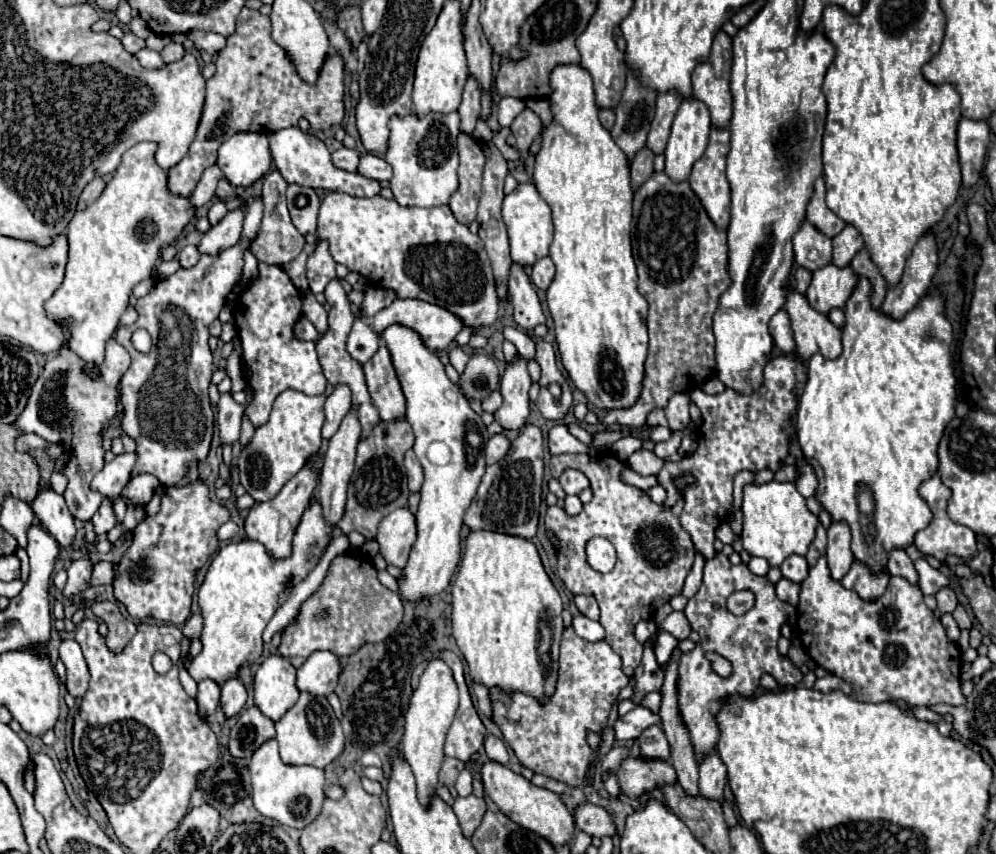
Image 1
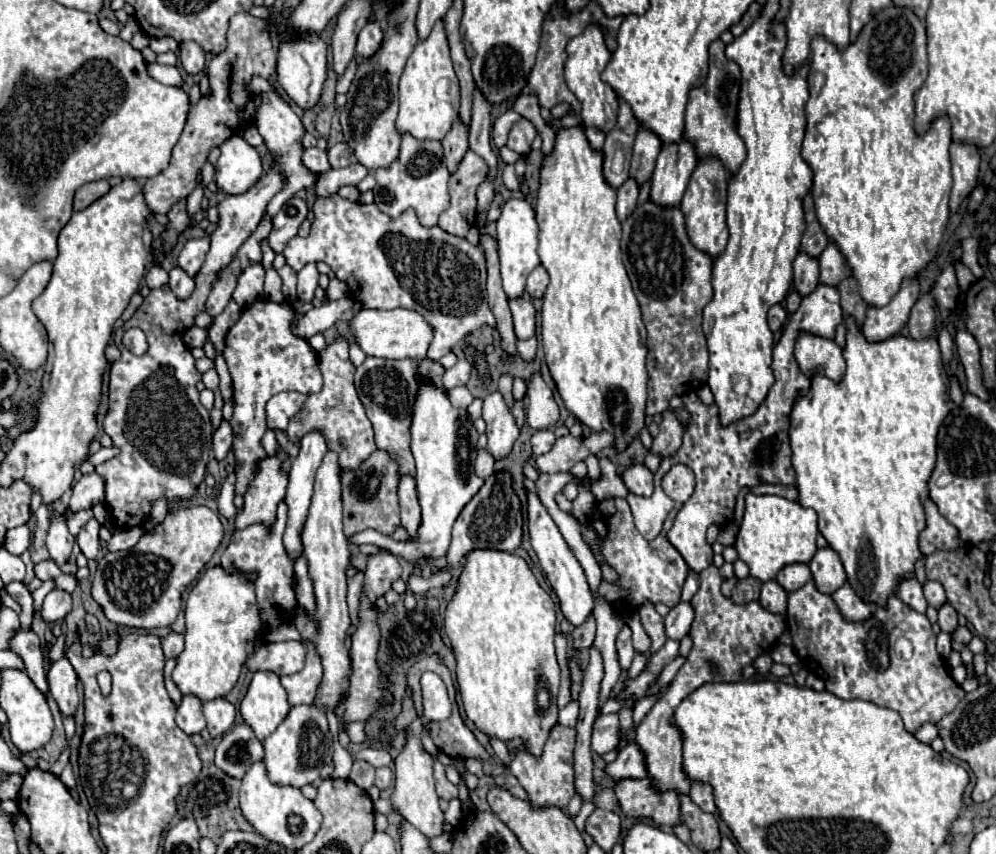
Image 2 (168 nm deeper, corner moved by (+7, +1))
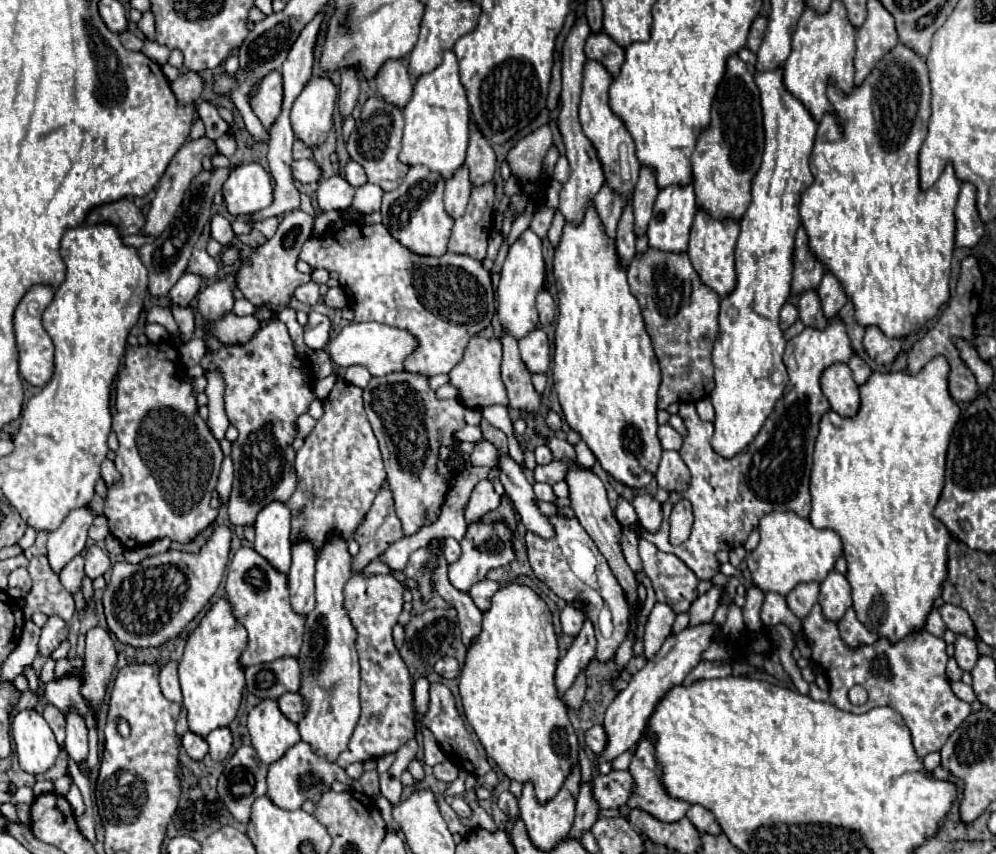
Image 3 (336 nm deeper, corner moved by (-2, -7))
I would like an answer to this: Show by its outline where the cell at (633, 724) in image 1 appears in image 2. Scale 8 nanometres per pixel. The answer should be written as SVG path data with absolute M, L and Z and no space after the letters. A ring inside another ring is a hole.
M599 715L593 723L591 749L599 755L613 751L619 743L619 719L617 715Z

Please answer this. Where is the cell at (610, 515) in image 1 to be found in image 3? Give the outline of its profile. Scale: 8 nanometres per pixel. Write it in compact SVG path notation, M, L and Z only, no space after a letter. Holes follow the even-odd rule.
M646 539L638 541L638 553L644 573L652 581L656 601L670 605L674 613L686 613L698 597L698 577L694 577L694 573L676 555L658 551Z

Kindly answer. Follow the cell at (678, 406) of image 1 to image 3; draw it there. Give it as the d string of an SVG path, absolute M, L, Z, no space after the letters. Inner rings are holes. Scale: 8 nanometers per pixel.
M678 451L662 453L662 459L660 459L660 465L656 471L656 479L658 479L658 487L662 487L666 491L680 493L680 491L684 491L684 487L688 487L690 471Z

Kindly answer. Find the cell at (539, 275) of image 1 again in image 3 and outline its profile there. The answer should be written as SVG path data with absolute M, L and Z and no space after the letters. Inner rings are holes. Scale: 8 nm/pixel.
M546 287L538 293L536 307L538 307L538 313L540 313L540 323L548 325L556 315L556 303L554 303L554 297L550 295L550 291Z

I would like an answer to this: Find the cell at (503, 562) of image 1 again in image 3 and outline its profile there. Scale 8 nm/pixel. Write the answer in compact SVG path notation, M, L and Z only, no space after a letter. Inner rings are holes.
M512 579L512 581L506 581L498 587L498 591L492 595L492 605L488 611L482 613L482 631L472 639L470 647L468 647L468 653L466 653L466 663L462 667L462 673L460 673L460 697L462 697L462 705L464 705L464 715L468 719L468 723L472 725L474 733L478 735L482 747L486 749L488 757L492 757L498 767L510 777L510 779L516 779L520 783L526 783L526 781L532 781L534 783L534 789L536 789L536 797L540 799L540 803L546 803L548 799L552 799L552 795L556 795L556 791L560 791L562 787L562 781L566 779L570 767L578 761L578 739L576 739L576 733L572 729L572 723L568 719L568 713L566 713L566 703L564 699L558 695L558 687L556 687L556 665L558 665L558 641L556 641L556 629L554 629L554 623L552 623L552 611L550 607L546 605L546 601L534 593L528 585Z

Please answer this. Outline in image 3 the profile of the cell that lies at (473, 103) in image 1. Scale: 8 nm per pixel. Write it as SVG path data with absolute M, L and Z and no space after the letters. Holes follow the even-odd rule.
M460 165L454 171L454 175L446 181L446 193L444 193L444 207L454 219L458 219L464 213L470 191L472 191L472 181L468 165Z

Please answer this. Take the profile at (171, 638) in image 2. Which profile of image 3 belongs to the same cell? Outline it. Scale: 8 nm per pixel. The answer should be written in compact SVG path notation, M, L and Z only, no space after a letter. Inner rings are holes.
M168 661L160 669L160 689L166 699L172 699L174 703L182 703L182 691L178 683L178 661Z

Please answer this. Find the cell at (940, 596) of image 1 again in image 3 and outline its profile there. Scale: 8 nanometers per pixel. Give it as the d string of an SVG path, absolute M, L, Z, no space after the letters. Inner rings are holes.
M956 635L956 641L954 641L954 657L960 665L960 669L964 671L972 671L974 663L978 661L978 649L976 649L976 641L968 635Z

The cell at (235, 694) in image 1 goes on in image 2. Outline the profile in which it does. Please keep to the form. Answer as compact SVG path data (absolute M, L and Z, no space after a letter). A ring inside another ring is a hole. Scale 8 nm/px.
M215 699L203 705L207 731L211 737L227 733L235 721L235 707L227 699Z

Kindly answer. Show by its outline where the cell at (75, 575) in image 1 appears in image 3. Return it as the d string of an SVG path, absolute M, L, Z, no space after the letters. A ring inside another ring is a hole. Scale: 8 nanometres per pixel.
M52 615L48 617L46 625L42 627L42 637L40 637L40 653L50 655L62 639L68 637L68 621Z

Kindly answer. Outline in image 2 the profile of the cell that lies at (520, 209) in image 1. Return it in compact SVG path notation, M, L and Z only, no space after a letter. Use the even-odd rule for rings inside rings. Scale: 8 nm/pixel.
M525 197L509 199L497 219L497 243L499 243L499 267L501 267L501 285L507 299L517 299L525 291L527 275L541 263L537 255L537 221L535 211Z

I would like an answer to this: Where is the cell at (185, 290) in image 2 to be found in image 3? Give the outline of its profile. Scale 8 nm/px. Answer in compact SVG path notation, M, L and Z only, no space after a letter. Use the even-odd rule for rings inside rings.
M172 305L172 315L174 315L174 319L180 327L180 333L182 333L182 339L178 341L178 345L186 343L194 333L194 309L190 305L186 305L186 307Z

